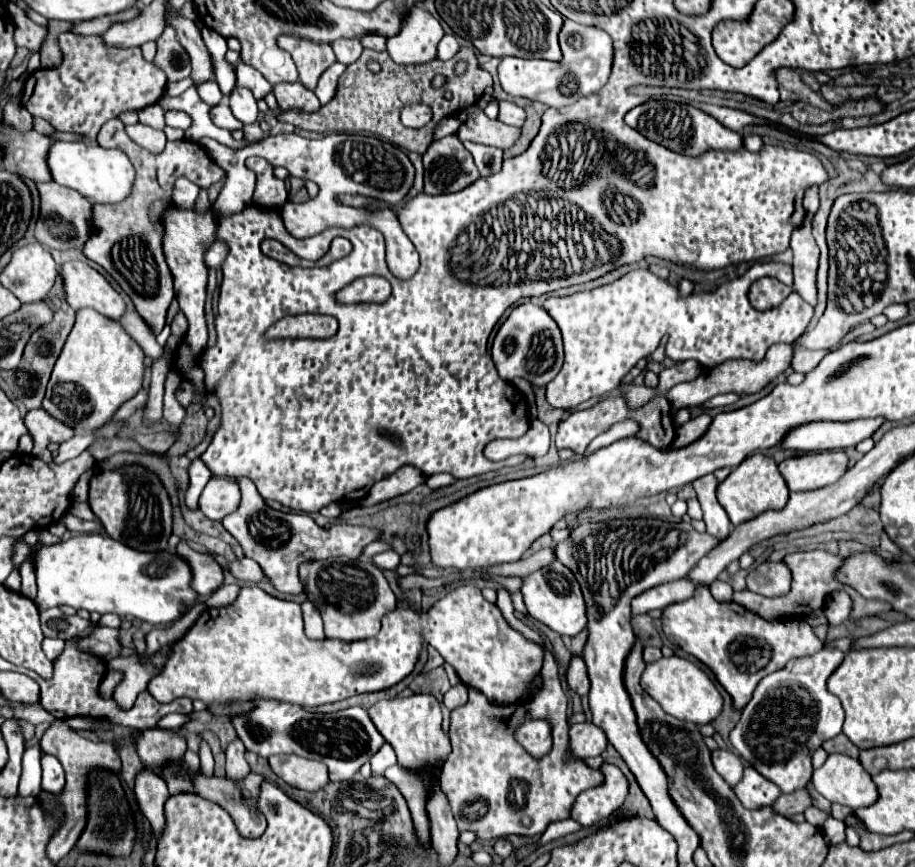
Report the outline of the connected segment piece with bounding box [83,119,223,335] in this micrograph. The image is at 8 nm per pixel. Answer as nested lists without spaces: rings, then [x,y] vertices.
[[[119,119],[107,121],[101,127],[97,143],[101,147],[121,149],[135,167],[133,187],[127,199],[119,203],[95,203],[91,209],[91,235],[83,247],[83,255],[95,263],[99,263],[131,297],[135,311],[147,323],[153,335],[159,335],[165,327],[167,309],[175,297],[173,293],[173,277],[167,269],[163,257],[163,225],[153,225],[147,217],[147,209],[155,199],[171,199],[171,185],[177,177],[187,177],[201,189],[209,189],[223,177],[223,169],[213,163],[213,159],[205,153],[205,149],[195,141],[167,141],[163,153],[153,155],[147,149],[139,147],[125,133],[125,125]]]

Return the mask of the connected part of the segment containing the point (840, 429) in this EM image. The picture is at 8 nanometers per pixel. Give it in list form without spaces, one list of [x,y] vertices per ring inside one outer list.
[[[883,417],[875,419],[859,419],[859,421],[847,421],[847,423],[807,423],[783,439],[785,449],[795,451],[831,451],[831,449],[847,449],[855,447],[859,441],[871,437],[881,425]]]

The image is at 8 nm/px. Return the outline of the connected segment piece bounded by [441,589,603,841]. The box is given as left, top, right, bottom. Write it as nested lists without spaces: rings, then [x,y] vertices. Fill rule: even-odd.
[[[501,589],[497,593],[497,607],[503,619],[519,631],[525,639],[543,647],[543,669],[541,669],[541,689],[527,701],[517,701],[511,705],[495,705],[477,689],[469,689],[467,705],[451,711],[451,755],[443,767],[441,785],[451,801],[455,821],[459,831],[473,831],[481,841],[521,835],[537,837],[543,835],[547,825],[553,821],[569,819],[575,797],[595,785],[603,783],[603,773],[591,769],[583,761],[567,759],[567,697],[561,689],[557,675],[557,663],[551,661],[551,651],[545,649],[541,635],[529,629],[513,613],[509,591]],[[519,709],[535,709],[535,719],[545,719],[551,723],[553,747],[543,757],[529,755],[517,741],[515,729],[523,723]]]

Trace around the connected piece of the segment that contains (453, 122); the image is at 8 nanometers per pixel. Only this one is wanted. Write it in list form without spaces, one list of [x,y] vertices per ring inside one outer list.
[[[455,117],[441,119],[441,121],[439,121],[439,125],[435,127],[435,137],[433,137],[433,141],[439,141],[439,139],[443,139],[443,137],[447,137],[447,135],[455,133],[455,131],[459,129],[459,125],[461,125],[461,123],[459,123]]]

